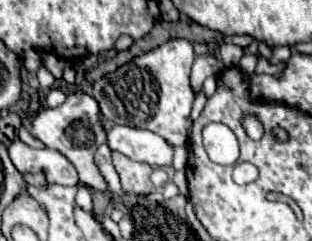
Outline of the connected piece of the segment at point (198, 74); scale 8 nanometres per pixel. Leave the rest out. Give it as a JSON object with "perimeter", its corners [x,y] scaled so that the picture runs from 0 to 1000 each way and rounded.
{"perimeter":[[[641,224],[641,232],[628,232],[622,274],[615,274],[615,315],[609,315],[622,382],[641,373],[641,357],[660,332],[660,315],[686,315],[705,290],[718,290],[718,257],[705,241],[692,241],[679,224]]]}

